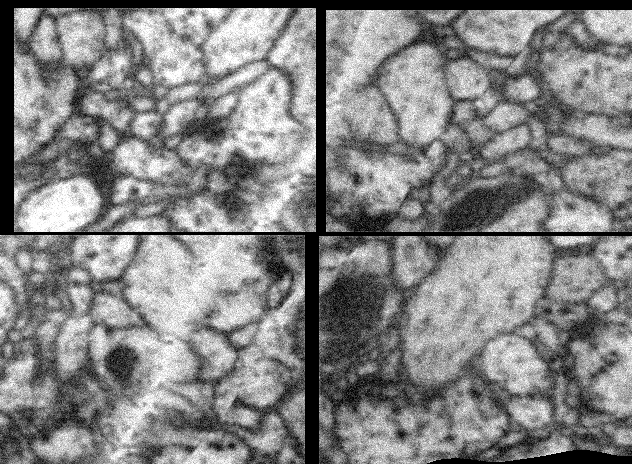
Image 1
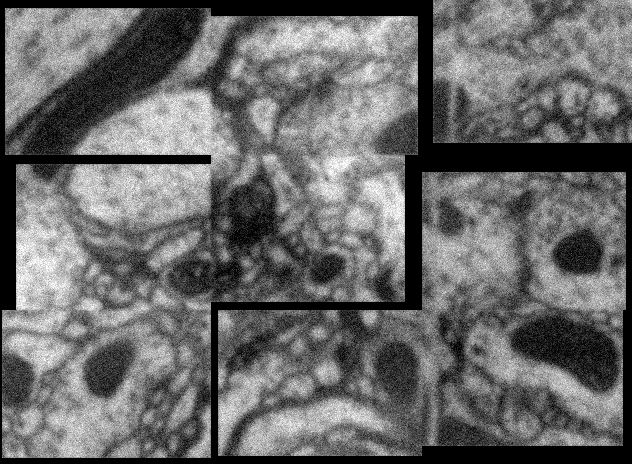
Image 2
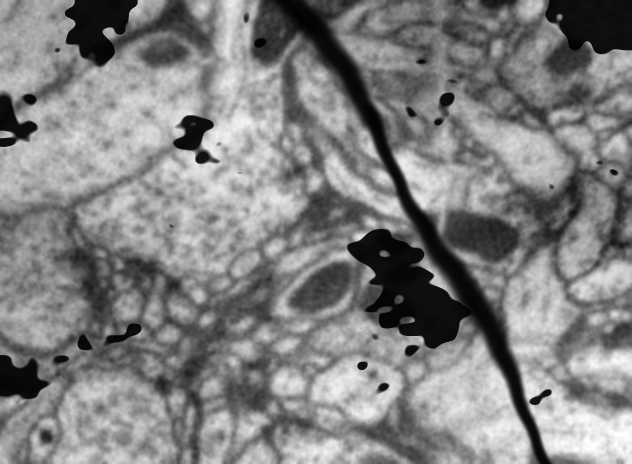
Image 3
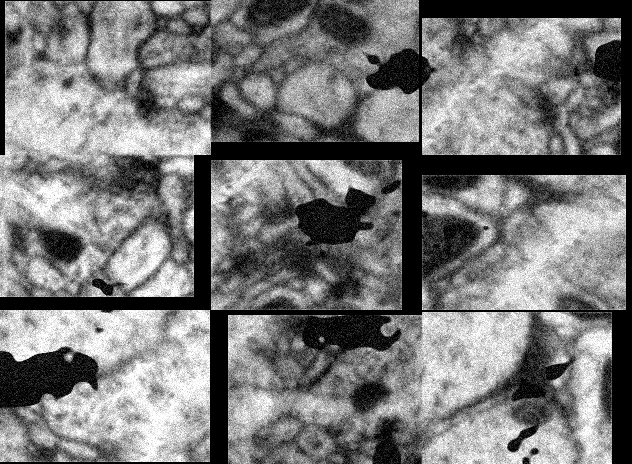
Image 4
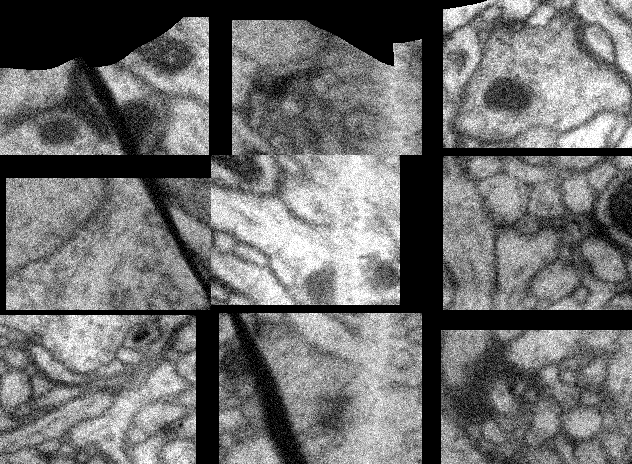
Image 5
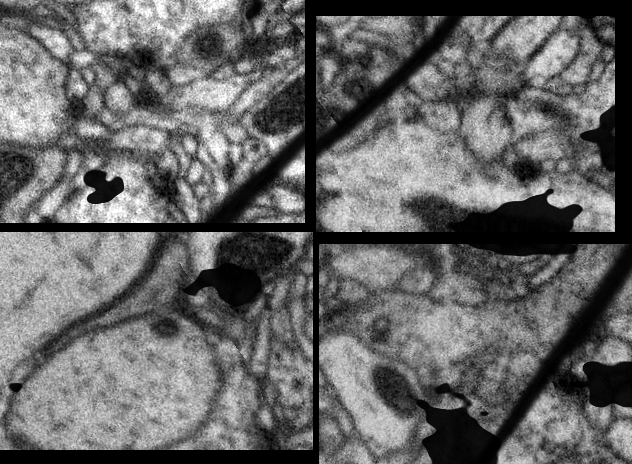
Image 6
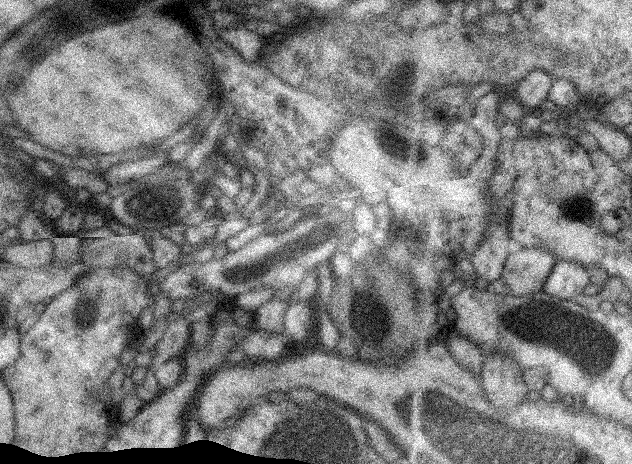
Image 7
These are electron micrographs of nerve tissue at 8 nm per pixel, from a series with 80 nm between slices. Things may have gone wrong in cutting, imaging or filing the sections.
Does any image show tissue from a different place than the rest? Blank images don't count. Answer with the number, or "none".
1

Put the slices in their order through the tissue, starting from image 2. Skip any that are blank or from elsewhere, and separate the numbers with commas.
2, 7, 6, 4, 3, 5

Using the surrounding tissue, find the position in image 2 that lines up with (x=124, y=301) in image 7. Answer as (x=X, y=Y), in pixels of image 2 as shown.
(x=143, y=360)

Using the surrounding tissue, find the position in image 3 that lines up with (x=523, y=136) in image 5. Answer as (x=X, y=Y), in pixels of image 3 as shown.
(x=591, y=93)

